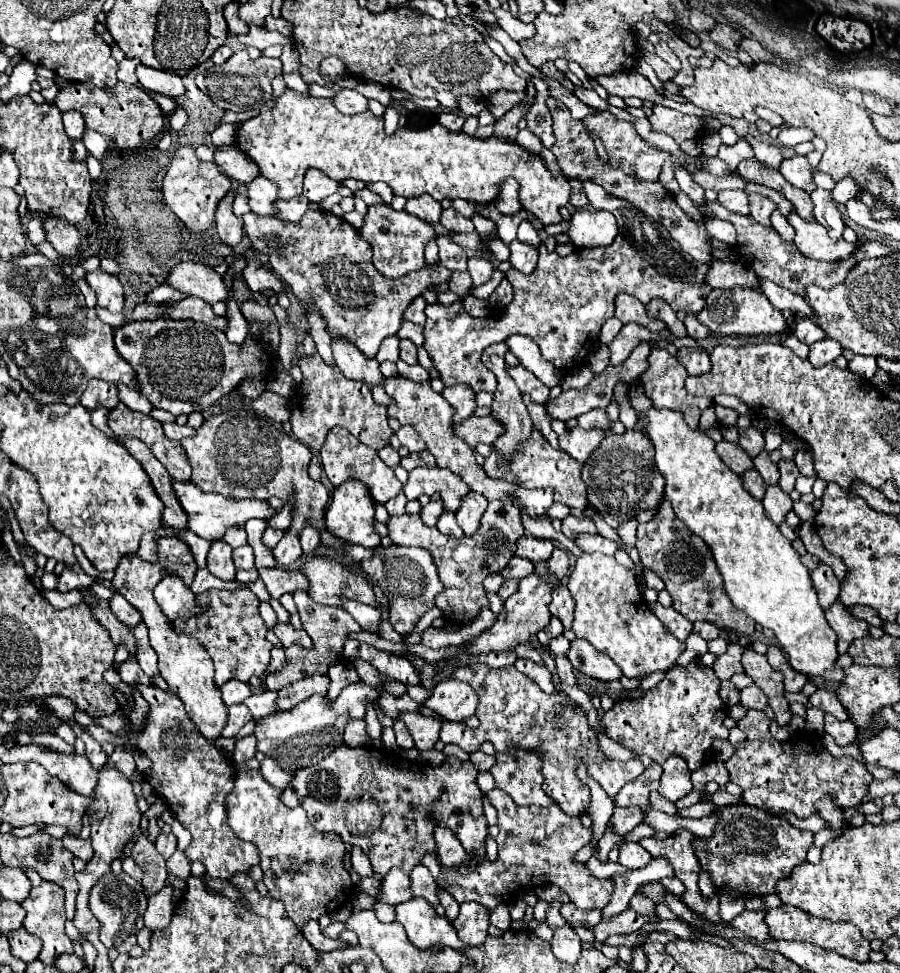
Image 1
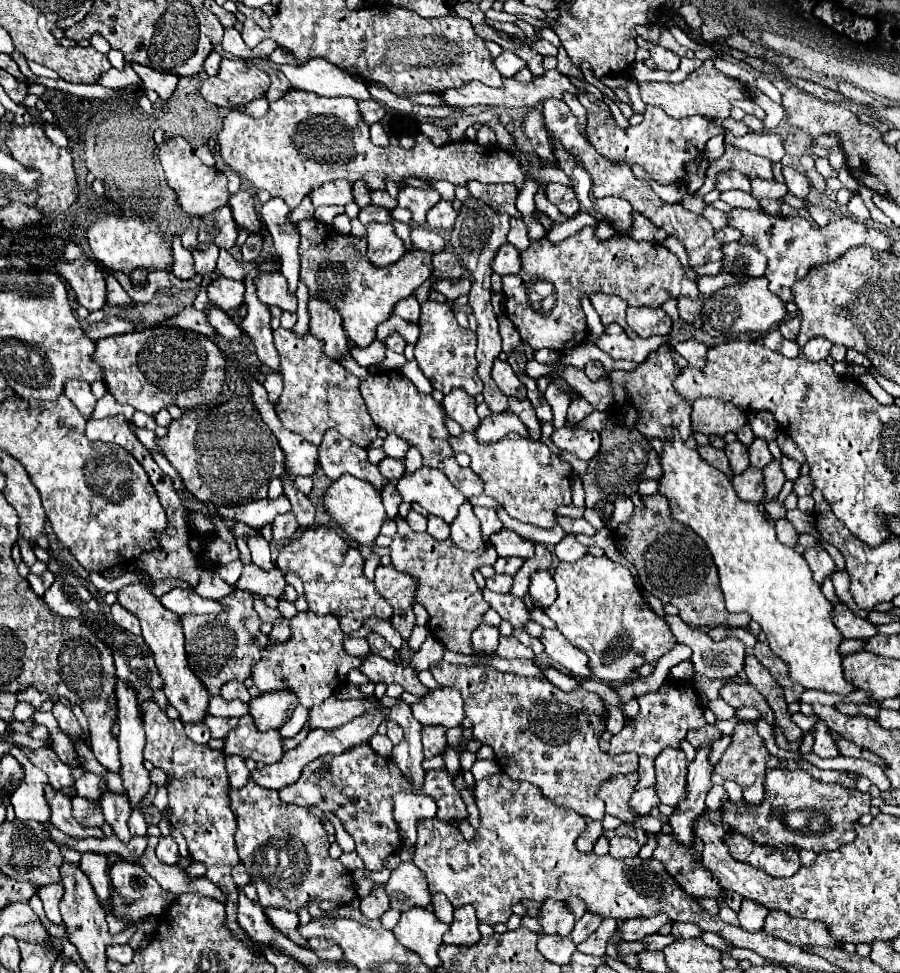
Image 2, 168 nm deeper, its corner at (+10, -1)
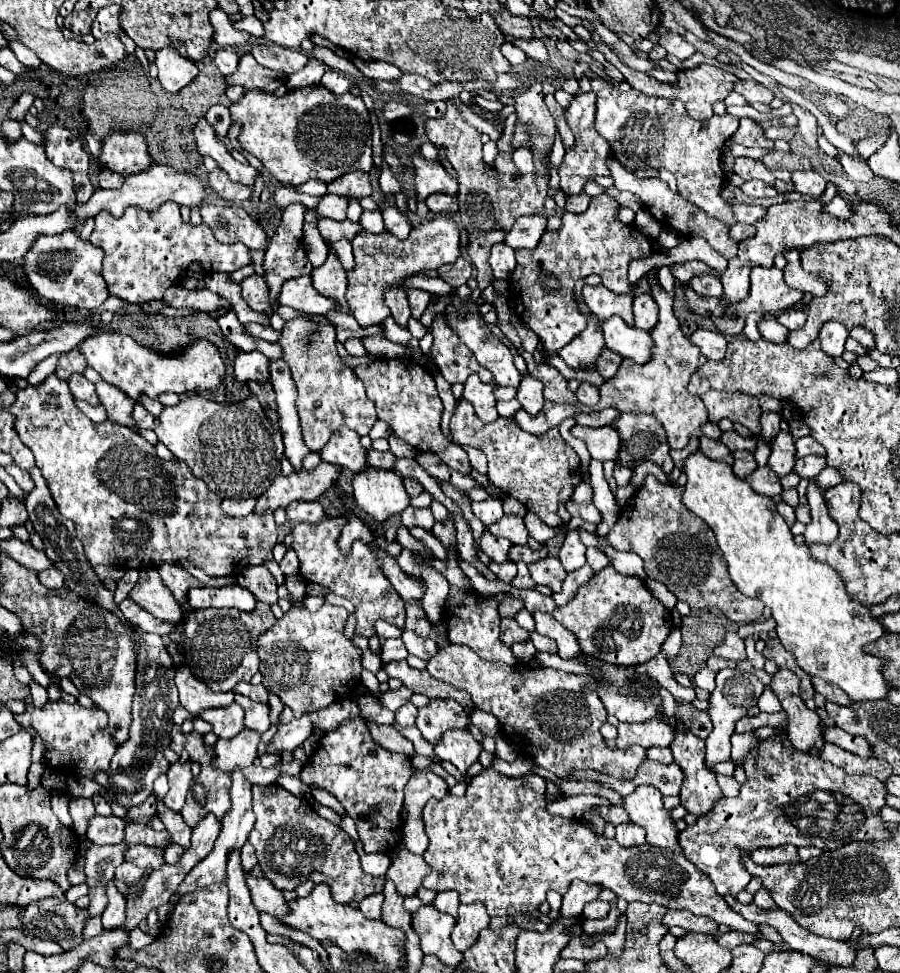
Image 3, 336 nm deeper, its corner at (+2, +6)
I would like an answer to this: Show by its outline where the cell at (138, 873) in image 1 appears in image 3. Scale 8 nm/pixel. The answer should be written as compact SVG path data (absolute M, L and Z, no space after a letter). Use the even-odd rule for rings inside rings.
M125 861L125 863L121 863L121 865L115 869L115 877L121 879L121 881L125 881L125 883L133 883L133 881L139 881L139 879L143 877L143 871L141 871L137 865Z

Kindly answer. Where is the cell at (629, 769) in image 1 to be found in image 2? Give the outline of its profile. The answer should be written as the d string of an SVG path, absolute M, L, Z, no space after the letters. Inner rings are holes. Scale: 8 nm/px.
M631 772L631 776L613 776L611 780L607 780L607 784L599 784L599 798L605 802L605 812L625 822L635 820L637 816L627 806L635 784L637 772Z

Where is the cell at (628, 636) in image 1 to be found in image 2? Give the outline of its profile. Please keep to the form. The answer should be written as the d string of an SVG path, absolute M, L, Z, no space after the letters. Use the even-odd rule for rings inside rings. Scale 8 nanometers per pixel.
M587 554L575 564L559 562L553 580L559 598L545 614L557 624L557 630L589 656L593 678L603 682L625 682L635 668L657 662L669 648L675 646L675 636L667 624L647 606L631 572L609 560Z

